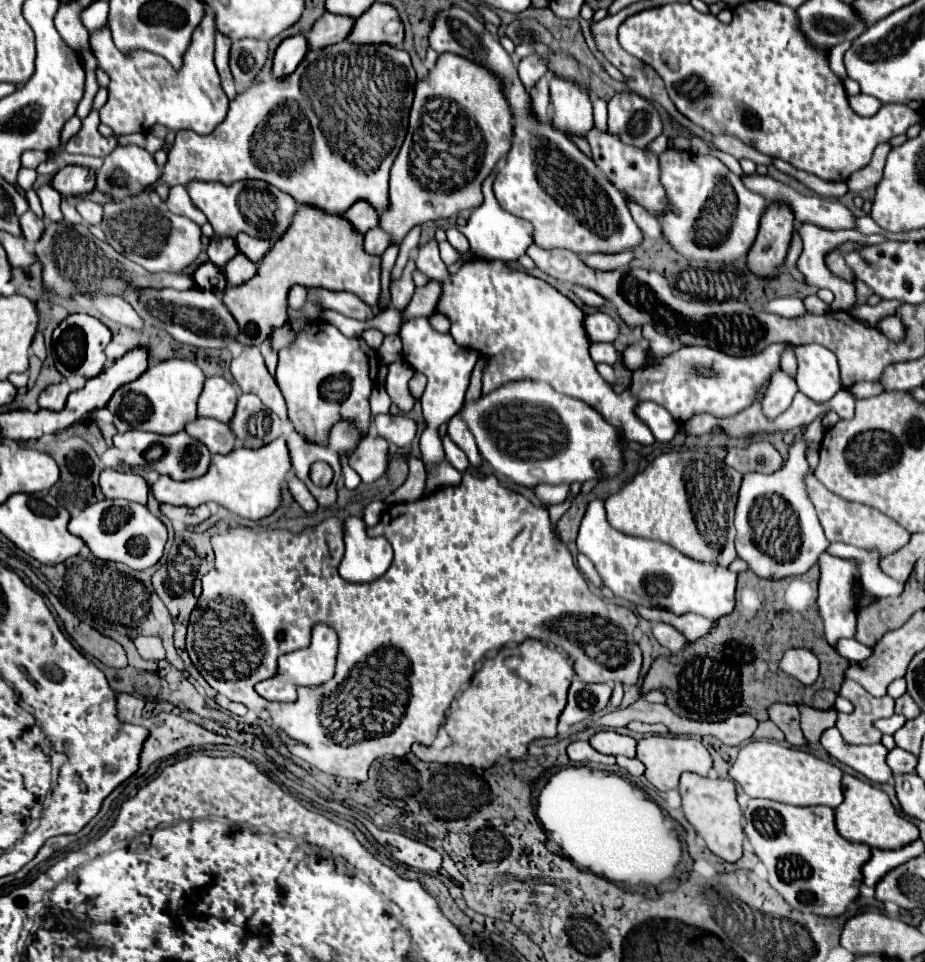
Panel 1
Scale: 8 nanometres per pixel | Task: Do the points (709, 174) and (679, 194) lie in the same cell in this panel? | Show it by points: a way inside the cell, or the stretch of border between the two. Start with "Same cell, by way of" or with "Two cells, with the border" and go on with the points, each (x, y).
Same cell, by way of (699, 194)

